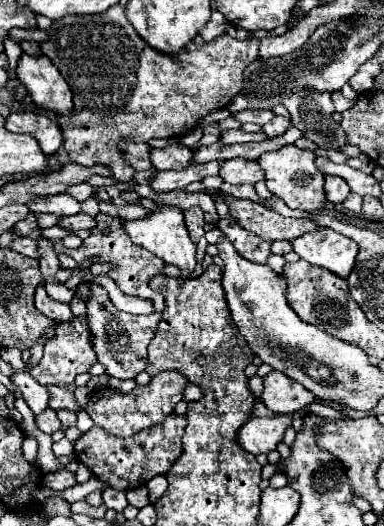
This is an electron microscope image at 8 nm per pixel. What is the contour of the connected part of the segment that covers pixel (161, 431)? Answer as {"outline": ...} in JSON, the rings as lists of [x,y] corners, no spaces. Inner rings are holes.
{"outline":[[[170,414],[162,424],[150,426],[148,430],[142,430],[132,438],[116,438],[112,434],[106,434],[104,428],[94,426],[80,440],[76,440],[74,454],[78,462],[88,464],[88,468],[98,480],[108,482],[110,488],[126,492],[144,486],[150,478],[166,474],[172,468],[176,458],[180,458],[182,454],[184,428],[186,428],[186,416],[178,414]]]}

